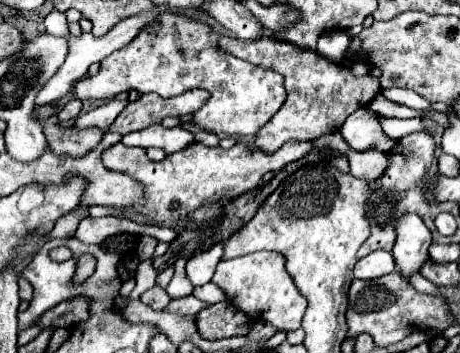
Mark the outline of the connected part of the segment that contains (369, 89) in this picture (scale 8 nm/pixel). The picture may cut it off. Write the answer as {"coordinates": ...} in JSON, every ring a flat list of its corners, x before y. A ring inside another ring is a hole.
{"coordinates":[[263,36,259,40,241,40,241,38,219,38,219,48,239,56,241,60,247,60,251,64,257,64,261,68,269,68,279,72,285,78,285,90,287,98,279,112,255,134,255,146,267,154,273,154,289,140,315,140,323,134,335,132,341,128,347,116,351,116,357,108,367,106,379,92,381,84,379,78,365,74,355,76,349,66,335,64,321,56,315,50,305,50,303,46,281,42,269,36]]}

